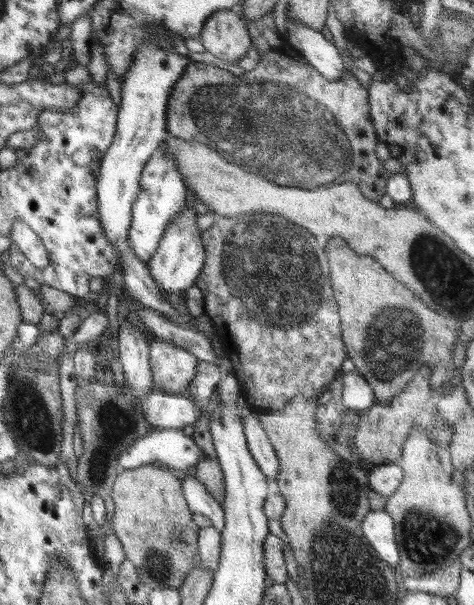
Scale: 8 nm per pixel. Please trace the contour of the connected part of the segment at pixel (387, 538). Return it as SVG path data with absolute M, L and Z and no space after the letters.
M384 509L370 511L362 521L362 532L366 540L376 548L380 558L390 564L390 568L398 566L398 546L394 540L394 522Z

